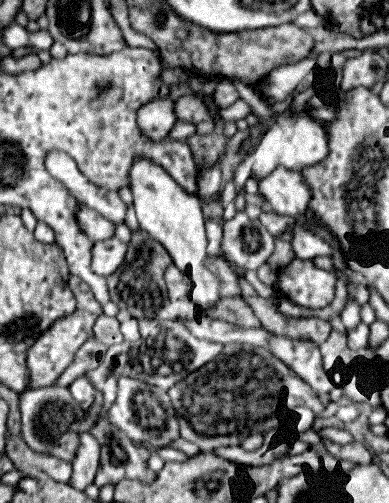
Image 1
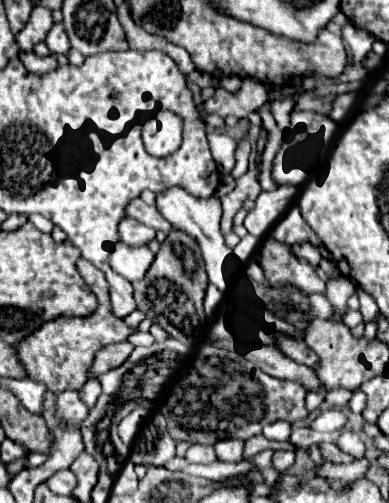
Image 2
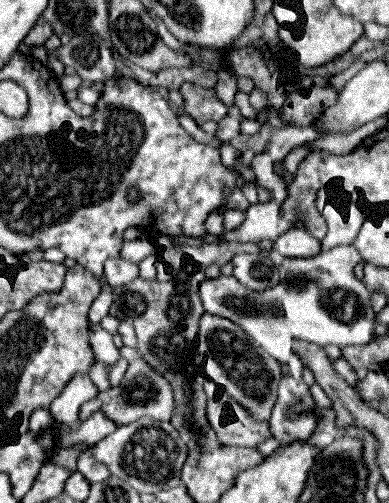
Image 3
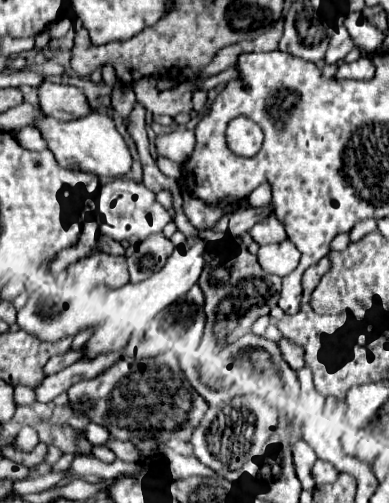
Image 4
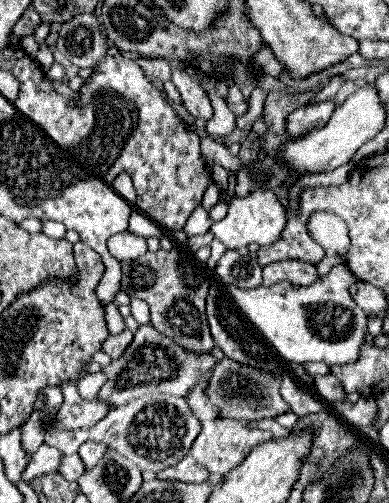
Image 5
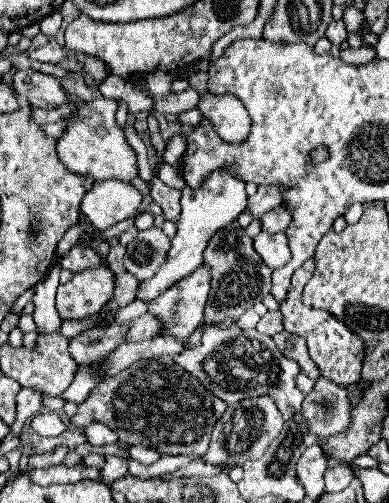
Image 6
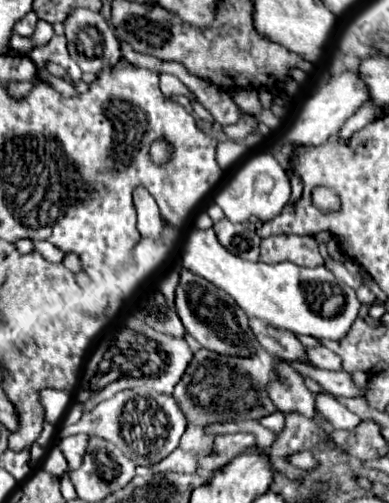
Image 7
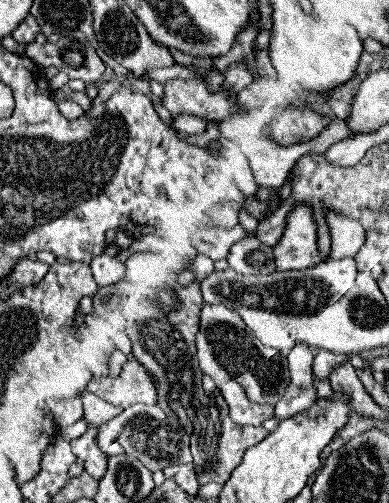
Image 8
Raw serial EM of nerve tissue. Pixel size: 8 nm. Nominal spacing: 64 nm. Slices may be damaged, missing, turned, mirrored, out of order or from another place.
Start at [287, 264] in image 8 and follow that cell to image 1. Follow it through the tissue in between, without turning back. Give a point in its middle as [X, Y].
[303, 282]

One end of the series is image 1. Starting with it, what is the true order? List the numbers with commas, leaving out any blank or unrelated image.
1, 6, 2, 4, 7, 5, 3, 8

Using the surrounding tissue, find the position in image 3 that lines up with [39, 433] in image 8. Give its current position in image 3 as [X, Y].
[47, 447]

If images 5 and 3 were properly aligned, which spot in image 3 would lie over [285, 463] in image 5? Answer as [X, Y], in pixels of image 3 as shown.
[275, 490]

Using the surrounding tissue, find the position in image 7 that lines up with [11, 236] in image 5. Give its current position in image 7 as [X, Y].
[12, 262]

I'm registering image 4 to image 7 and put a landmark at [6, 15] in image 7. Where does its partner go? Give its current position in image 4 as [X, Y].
[388, 10]

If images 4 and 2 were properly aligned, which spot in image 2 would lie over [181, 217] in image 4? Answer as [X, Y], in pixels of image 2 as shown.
[227, 221]

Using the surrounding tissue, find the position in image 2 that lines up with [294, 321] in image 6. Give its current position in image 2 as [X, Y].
[106, 328]

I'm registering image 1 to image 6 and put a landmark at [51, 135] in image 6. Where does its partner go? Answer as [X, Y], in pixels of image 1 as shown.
[345, 124]

